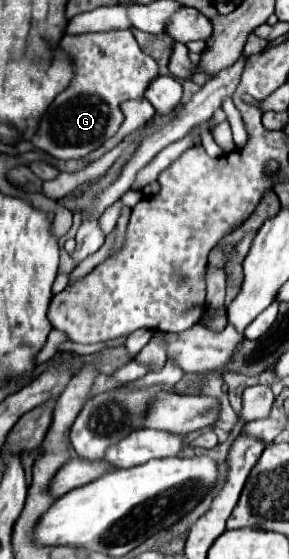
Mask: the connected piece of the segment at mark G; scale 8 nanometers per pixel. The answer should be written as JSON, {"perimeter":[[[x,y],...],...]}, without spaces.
{"perimeter":[[[111,30],[111,32],[87,32],[87,34],[65,34],[61,44],[59,44],[67,54],[71,54],[75,58],[75,78],[69,84],[67,90],[63,90],[53,104],[49,106],[49,110],[43,114],[41,122],[39,122],[39,130],[37,136],[33,136],[33,144],[41,150],[45,150],[47,154],[59,158],[59,160],[77,160],[77,158],[85,158],[87,154],[91,154],[93,150],[101,148],[103,142],[107,142],[109,138],[113,138],[119,130],[119,126],[123,124],[125,116],[121,112],[121,102],[125,100],[133,100],[133,98],[143,98],[145,90],[149,88],[149,84],[159,76],[159,66],[157,62],[145,54],[135,36],[131,34],[131,30]]]}

